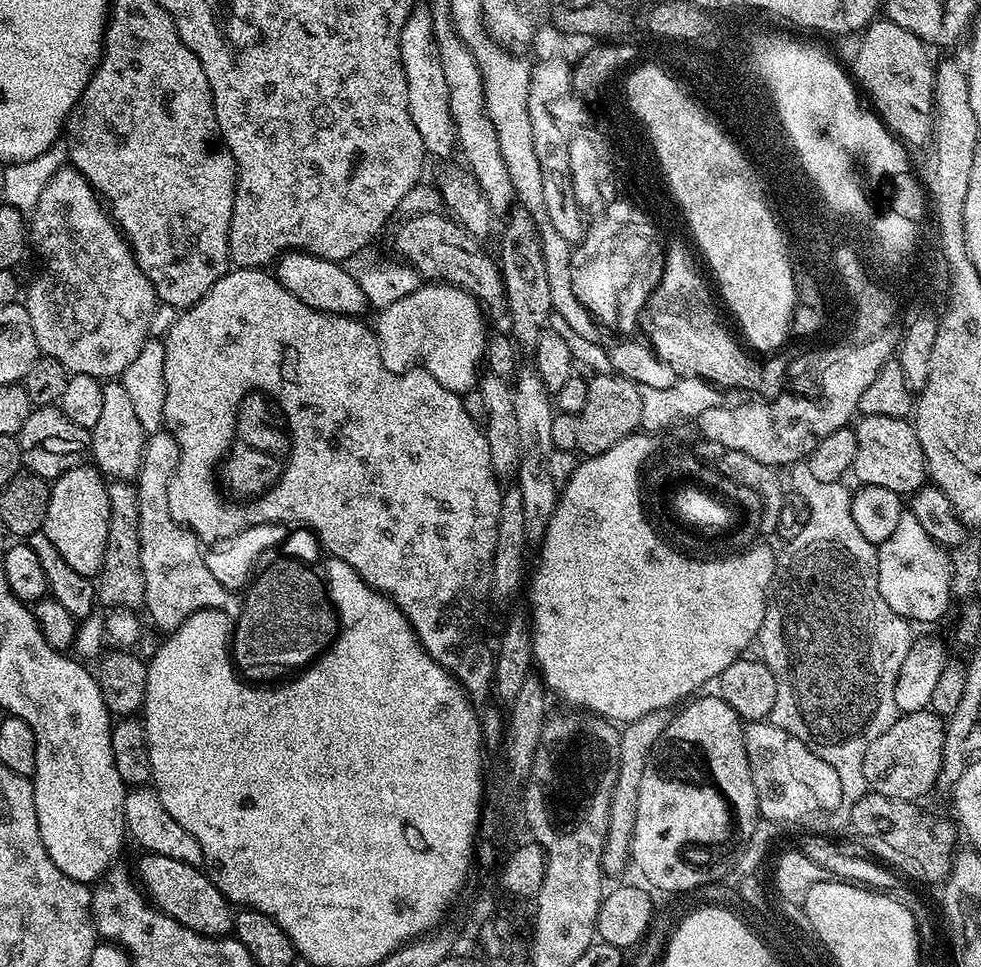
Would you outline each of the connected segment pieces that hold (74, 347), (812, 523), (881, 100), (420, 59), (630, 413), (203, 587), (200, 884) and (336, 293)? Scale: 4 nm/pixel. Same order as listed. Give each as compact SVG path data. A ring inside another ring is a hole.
M62 166L46 182L38 206L30 213L30 244L40 255L40 269L26 284L26 307L30 326L34 326L37 349L57 360L73 376L86 374L101 382L123 377L126 366L138 358L138 350L150 339L148 331L158 309L156 291L150 278L136 264L132 247L106 211L96 189L77 168Z
M801 462L791 469L792 486L791 491L800 495L809 508L809 521L803 527L802 532L796 537L789 539L784 544L784 549L779 549L776 557L776 577L772 579L772 587L768 598L768 608L764 611L764 621L760 627L758 645L760 644L759 655L762 657L764 664L770 666L770 674L774 674L774 683L778 686L778 695L774 697L774 710L770 717L774 726L794 734L822 762L830 762L834 770L838 770L838 782L840 783L840 799L845 805L852 805L862 798L865 792L869 791L866 778L862 774L862 762L866 758L866 750L870 750L870 742L878 738L878 734L886 734L890 726L894 726L898 715L898 709L894 702L894 686L898 674L902 670L902 662L906 662L906 654L912 649L914 633L913 625L905 620L903 616L894 614L890 606L886 606L886 598L878 590L878 558L876 557L877 545L866 542L866 537L858 531L858 526L854 522L852 513L852 492L847 488L847 483L835 480L834 482L818 482L814 474L810 474L807 463Z
M877 18L864 31L857 35L861 49L858 50L857 61L850 65L850 75L858 85L859 91L866 97L877 116L884 122L884 127L905 145L927 145L934 135L934 105L932 103L932 87L934 86L934 60L928 57L929 49L910 30L902 30L887 18Z
M426 5L413 7L406 25L399 34L399 56L402 58L403 73L407 80L407 106L423 140L425 151L442 156L455 149L457 135L449 108L449 88L446 85L440 51L434 34L431 12Z
M615 374L595 376L588 380L586 406L578 413L578 449L585 457L597 456L617 447L632 431L641 427L642 398L640 385Z
M167 430L151 433L145 439L142 466L134 481L138 494L138 536L142 546L142 572L146 582L143 607L148 608L149 614L152 615L153 626L161 628L161 633L164 634L173 632L178 626L182 626L182 622L186 622L186 618L202 610L218 610L226 613L230 618L235 618L240 612L242 601L235 591L218 582L218 579L211 574L207 568L206 552L202 547L202 541L170 514L168 487L179 461L180 447L176 439L172 437L172 433Z
M144 854L141 857L136 868L134 867L134 872L138 877L139 887L155 907L170 918L182 922L182 926L203 936L224 938L233 931L233 905L224 897L222 890L214 886L207 871L201 870L197 865L178 862L174 858L165 856Z
M285 252L275 261L274 275L283 288L298 298L298 302L306 302L306 306L319 312L360 318L365 315L364 311L369 311L370 305L366 294L362 294L362 286L354 282L343 263L311 256L309 252Z

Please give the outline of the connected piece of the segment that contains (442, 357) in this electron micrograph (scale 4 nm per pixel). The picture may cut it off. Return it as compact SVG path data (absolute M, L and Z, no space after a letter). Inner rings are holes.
M424 282L418 290L394 302L377 316L380 317L374 323L374 335L386 370L423 370L438 378L446 390L457 394L477 387L485 359L486 316L479 301L466 290Z

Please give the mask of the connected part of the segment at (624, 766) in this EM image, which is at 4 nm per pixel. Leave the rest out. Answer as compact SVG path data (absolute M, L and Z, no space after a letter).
M663 708L657 712L644 714L642 718L631 720L629 724L623 725L618 746L618 778L614 778L614 794L610 798L608 833L602 850L602 866L605 877L620 876L627 868L630 868L634 822L640 814L638 790L642 790L642 770L646 770L650 750L654 750L658 738L662 738L666 726L670 726L673 715L672 708Z

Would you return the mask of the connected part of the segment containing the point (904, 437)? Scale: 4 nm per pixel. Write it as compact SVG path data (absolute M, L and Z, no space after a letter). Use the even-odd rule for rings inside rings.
M861 415L859 420L854 428L856 453L851 475L857 476L861 485L884 486L886 490L901 494L911 494L925 487L929 479L928 467L924 461L924 451L918 442L915 423L885 416Z

